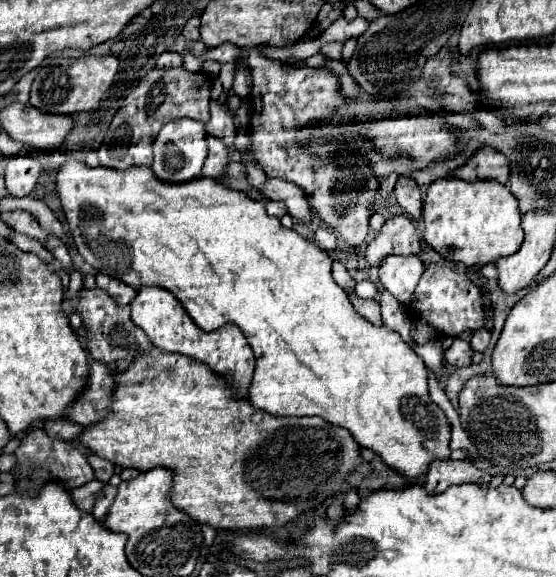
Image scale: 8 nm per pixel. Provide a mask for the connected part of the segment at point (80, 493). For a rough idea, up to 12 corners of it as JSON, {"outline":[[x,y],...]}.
{"outline":[[102,482],[70,490],[72,502],[82,512],[90,512],[94,496],[102,490]]}

